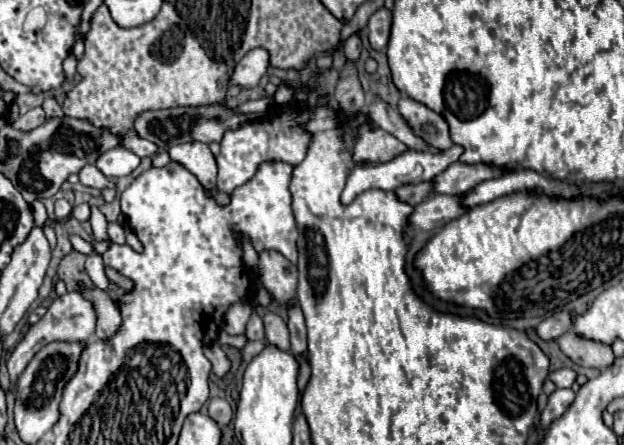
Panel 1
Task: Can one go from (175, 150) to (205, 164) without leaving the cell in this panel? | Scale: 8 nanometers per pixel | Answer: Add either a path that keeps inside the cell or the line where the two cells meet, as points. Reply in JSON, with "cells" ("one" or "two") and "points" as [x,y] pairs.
{"cells":"one","points":[[190,160]]}

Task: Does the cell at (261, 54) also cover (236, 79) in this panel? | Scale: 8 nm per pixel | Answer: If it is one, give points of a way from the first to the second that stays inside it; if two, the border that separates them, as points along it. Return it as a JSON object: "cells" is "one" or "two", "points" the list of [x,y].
{"cells":"one","points":[[251,70]]}

